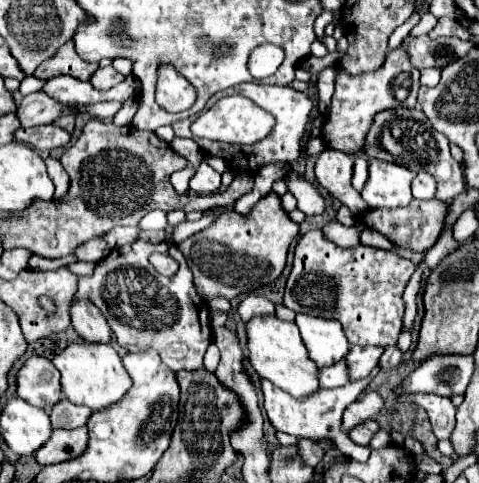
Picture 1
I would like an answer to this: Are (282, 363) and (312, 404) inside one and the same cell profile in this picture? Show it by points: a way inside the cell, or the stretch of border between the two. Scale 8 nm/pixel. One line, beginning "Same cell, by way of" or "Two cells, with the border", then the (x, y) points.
Two cells, with the border (262, 378), (271, 381), (273, 385), (296, 398), (312, 395), (320, 388)

